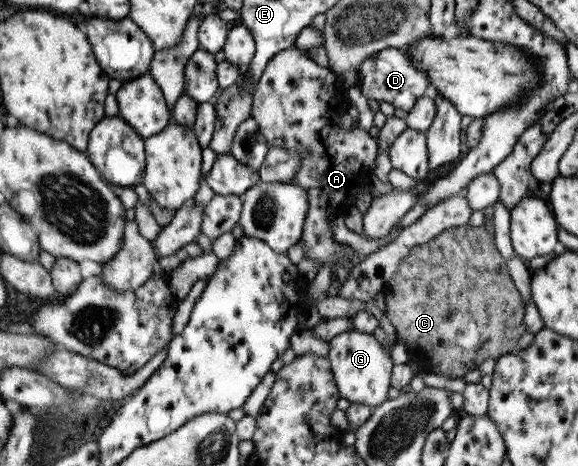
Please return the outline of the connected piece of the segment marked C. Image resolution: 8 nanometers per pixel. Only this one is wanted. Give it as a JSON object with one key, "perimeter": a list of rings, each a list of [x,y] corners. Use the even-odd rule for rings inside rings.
{"perimeter":[[[465,224],[464,226],[444,229],[429,241],[423,242],[418,246],[413,246],[409,250],[409,253],[402,257],[396,274],[392,277],[391,281],[385,285],[383,290],[385,298],[384,315],[389,319],[391,326],[395,328],[396,340],[404,345],[409,355],[409,363],[417,365],[422,373],[437,373],[437,375],[443,375],[451,379],[462,377],[466,371],[478,369],[483,361],[487,359],[497,360],[499,357],[516,350],[517,340],[526,331],[523,324],[524,301],[520,298],[510,279],[510,274],[505,264],[506,259],[501,257],[493,240],[494,236],[487,234],[483,226],[473,227]]]}

